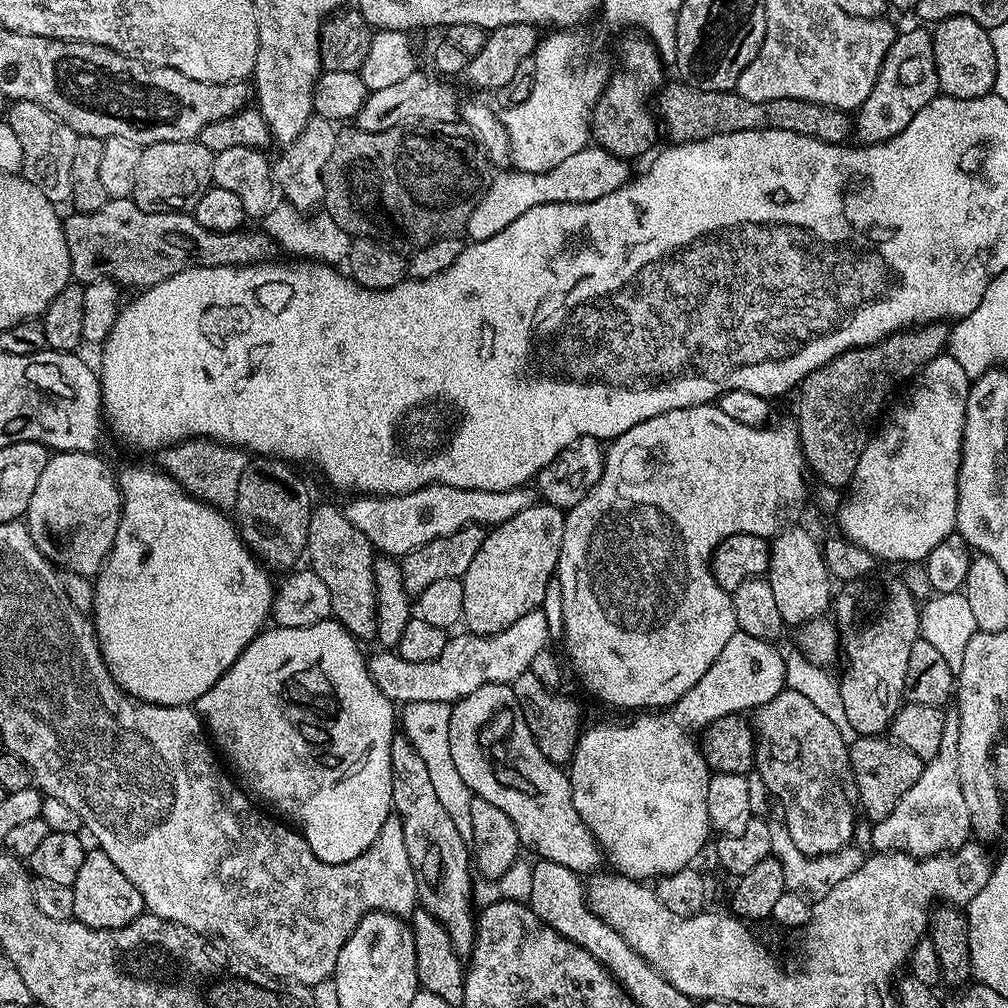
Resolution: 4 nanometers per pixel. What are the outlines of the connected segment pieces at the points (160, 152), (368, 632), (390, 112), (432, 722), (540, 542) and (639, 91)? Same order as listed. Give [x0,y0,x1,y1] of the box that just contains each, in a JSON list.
[[131,139,213,212],[306,503,376,641],[354,70,458,132],[402,702,473,838],[462,502,565,636],[590,38,666,162]]

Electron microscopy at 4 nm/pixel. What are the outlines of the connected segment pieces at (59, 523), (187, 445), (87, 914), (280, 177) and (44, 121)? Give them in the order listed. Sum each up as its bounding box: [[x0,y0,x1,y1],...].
[[26,452,122,578],[159,438,250,510],[72,846,145,928],[272,115,338,214],[6,100,76,206]]

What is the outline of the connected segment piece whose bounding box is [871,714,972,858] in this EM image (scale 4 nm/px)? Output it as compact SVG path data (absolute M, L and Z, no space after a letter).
M948 714L944 717L942 746L938 746L938 755L925 763L918 782L902 794L892 813L872 824L871 847L876 852L899 850L923 858L953 851L969 841L972 836L970 810L966 810L966 801L962 799L957 754L958 718L955 714Z

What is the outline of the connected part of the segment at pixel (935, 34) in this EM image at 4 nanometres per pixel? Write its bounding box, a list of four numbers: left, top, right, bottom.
[931,16,996,98]

